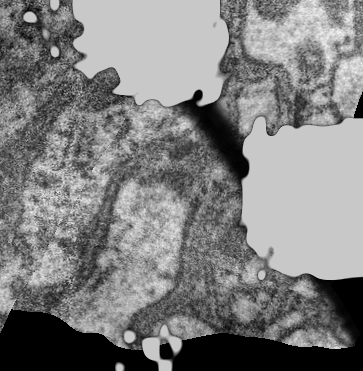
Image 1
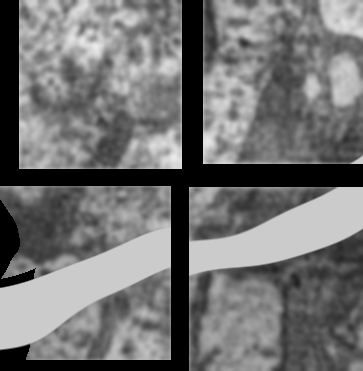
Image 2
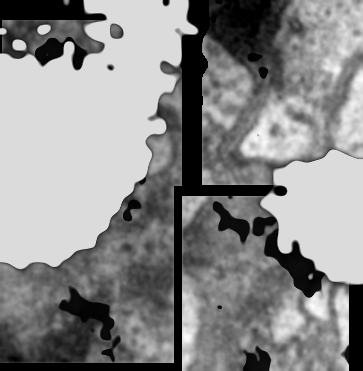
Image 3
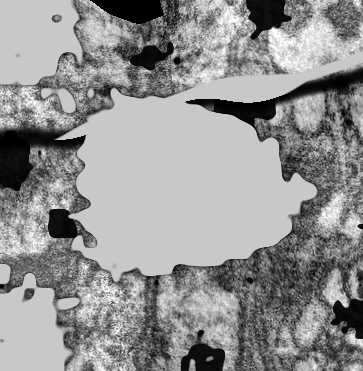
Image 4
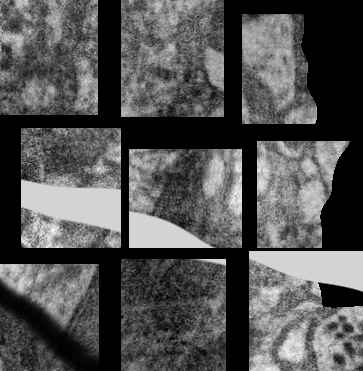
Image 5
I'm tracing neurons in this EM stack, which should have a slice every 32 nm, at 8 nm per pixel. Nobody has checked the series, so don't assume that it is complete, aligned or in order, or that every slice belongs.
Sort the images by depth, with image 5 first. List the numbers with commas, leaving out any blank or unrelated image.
5, 3, 2, 1, 4

